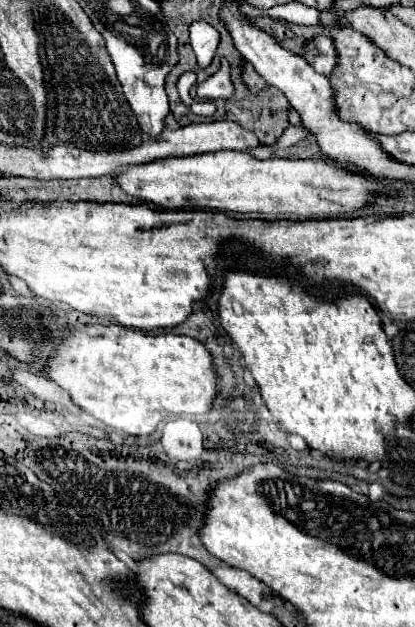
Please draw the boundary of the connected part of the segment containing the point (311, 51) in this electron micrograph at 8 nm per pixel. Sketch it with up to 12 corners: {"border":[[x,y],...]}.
{"border":[[329,35],[315,37],[303,57],[321,75],[333,75],[339,65]]}

